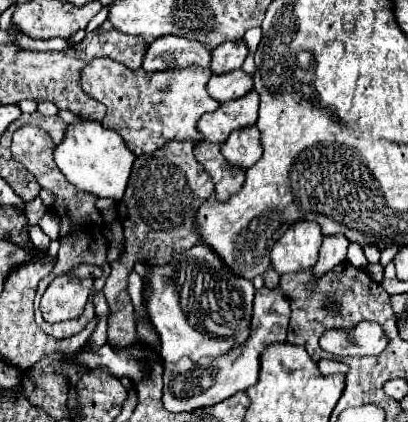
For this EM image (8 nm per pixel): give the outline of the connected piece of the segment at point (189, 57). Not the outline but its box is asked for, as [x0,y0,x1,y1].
[143,35,211,71]

